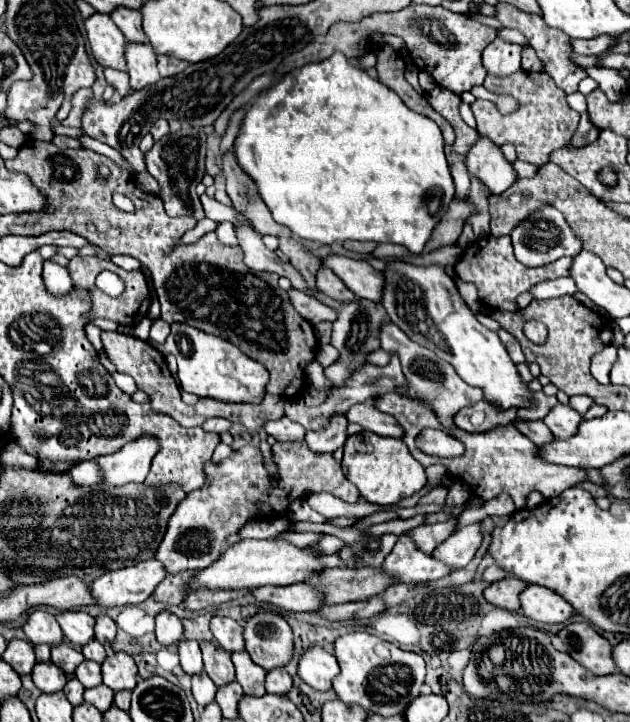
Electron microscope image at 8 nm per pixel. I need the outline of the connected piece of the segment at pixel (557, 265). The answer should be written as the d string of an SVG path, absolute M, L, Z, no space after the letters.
M486 236L486 238L474 242L472 246L468 246L464 250L460 262L456 264L456 274L460 276L460 280L472 282L478 288L478 298L488 308L518 312L520 308L516 304L516 298L522 292L530 290L538 282L544 282L544 280L550 280L550 278L558 278L558 276L570 276L570 266L572 266L572 258L562 258L562 260L558 260L554 264L548 264L548 266L526 268L524 264L520 264L514 258L510 236L502 236L502 238Z

